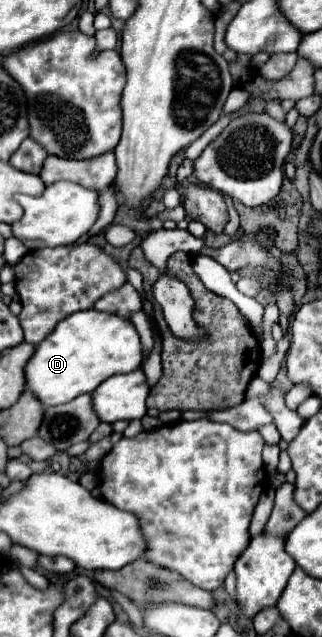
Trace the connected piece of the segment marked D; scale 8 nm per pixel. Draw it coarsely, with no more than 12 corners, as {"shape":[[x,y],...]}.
{"shape":[[75,312],[35,346],[25,388],[43,406],[133,372],[131,322]]}

